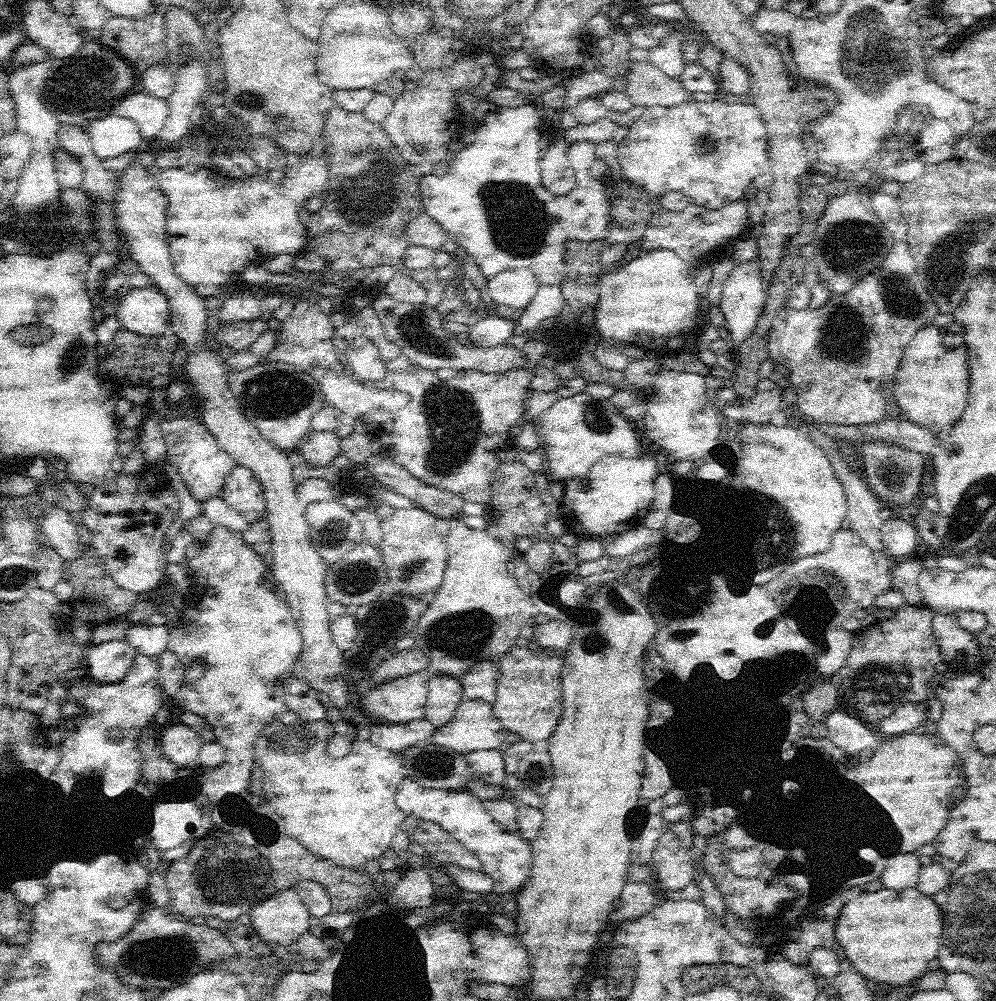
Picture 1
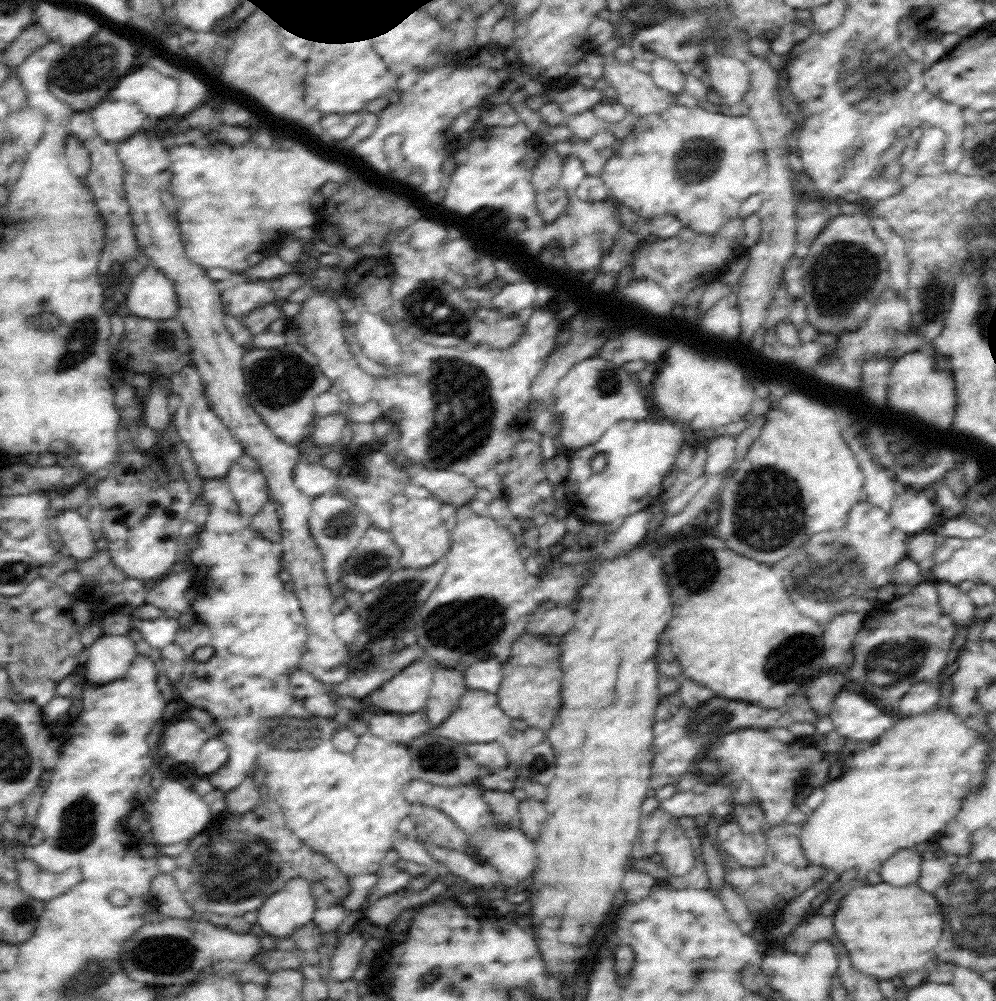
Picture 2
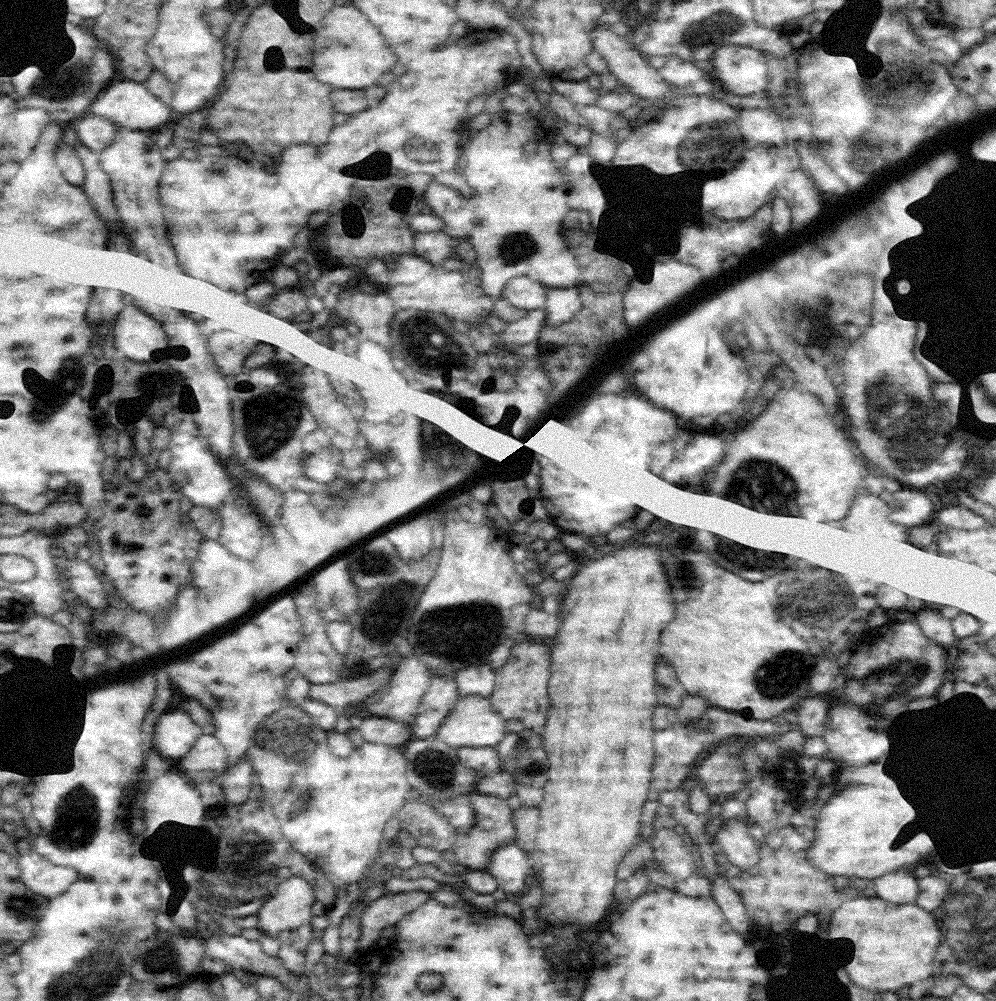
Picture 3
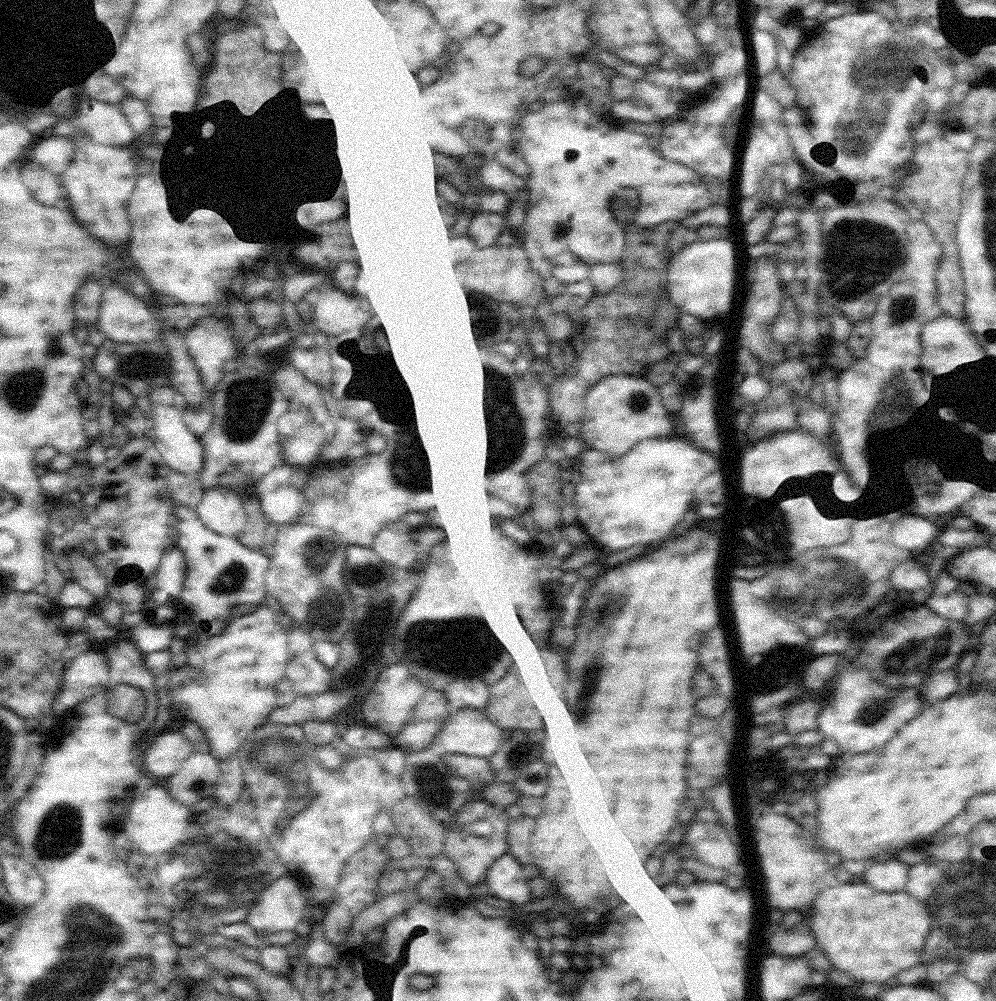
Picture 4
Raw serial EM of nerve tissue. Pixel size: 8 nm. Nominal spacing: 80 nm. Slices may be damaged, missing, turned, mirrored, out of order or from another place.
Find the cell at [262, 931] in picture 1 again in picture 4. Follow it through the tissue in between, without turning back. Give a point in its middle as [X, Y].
[281, 907]

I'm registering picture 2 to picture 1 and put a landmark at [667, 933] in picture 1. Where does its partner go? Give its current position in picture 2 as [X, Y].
[670, 927]

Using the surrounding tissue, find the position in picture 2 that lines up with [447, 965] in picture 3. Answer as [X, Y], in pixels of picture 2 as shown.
[453, 956]

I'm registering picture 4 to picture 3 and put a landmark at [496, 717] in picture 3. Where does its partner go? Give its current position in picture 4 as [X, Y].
[493, 728]

